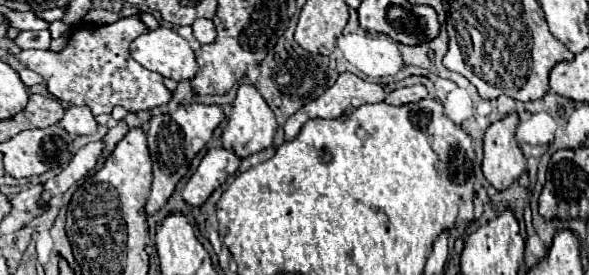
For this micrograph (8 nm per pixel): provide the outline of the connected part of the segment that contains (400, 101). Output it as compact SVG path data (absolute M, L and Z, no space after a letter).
M409 86L409 88L401 88L401 90L393 90L391 94L387 94L385 102L391 106L403 106L403 104L411 104L411 102L419 102L427 98L427 88L425 86Z

